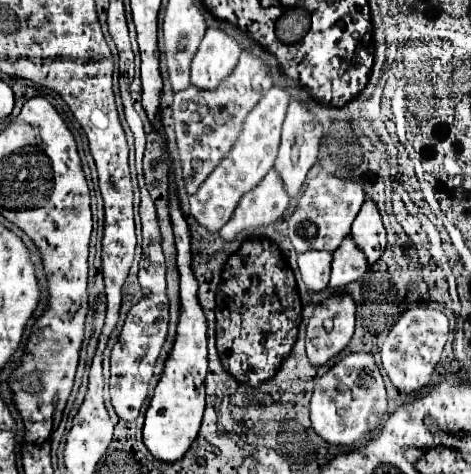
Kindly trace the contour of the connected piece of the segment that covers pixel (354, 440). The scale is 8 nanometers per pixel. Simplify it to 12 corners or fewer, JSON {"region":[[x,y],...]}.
{"region":[[353,352],[321,378],[311,424],[355,446],[387,412],[371,354]]}

